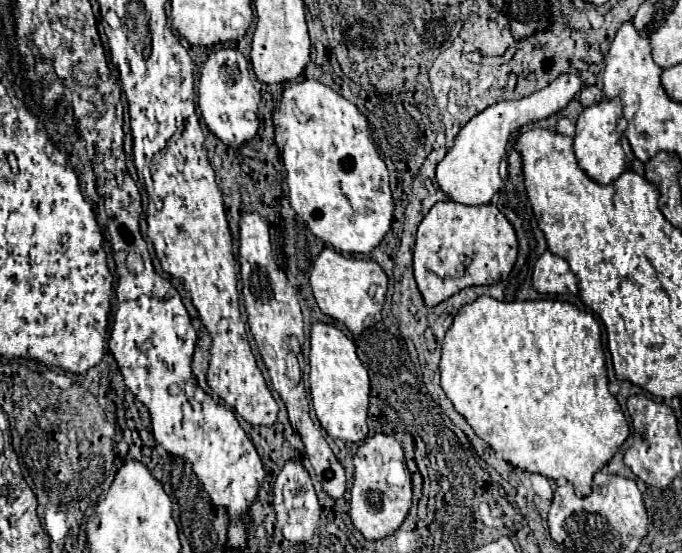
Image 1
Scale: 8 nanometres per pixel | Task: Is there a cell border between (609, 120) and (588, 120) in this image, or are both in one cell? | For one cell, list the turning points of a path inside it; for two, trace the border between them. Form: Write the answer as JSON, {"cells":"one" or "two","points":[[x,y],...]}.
{"cells":"one","points":[[598,118]]}

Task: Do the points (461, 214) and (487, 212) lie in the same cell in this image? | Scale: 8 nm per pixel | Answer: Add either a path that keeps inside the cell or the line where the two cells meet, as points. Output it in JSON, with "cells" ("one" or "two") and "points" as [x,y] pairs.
{"cells":"one","points":[[474,214]]}

